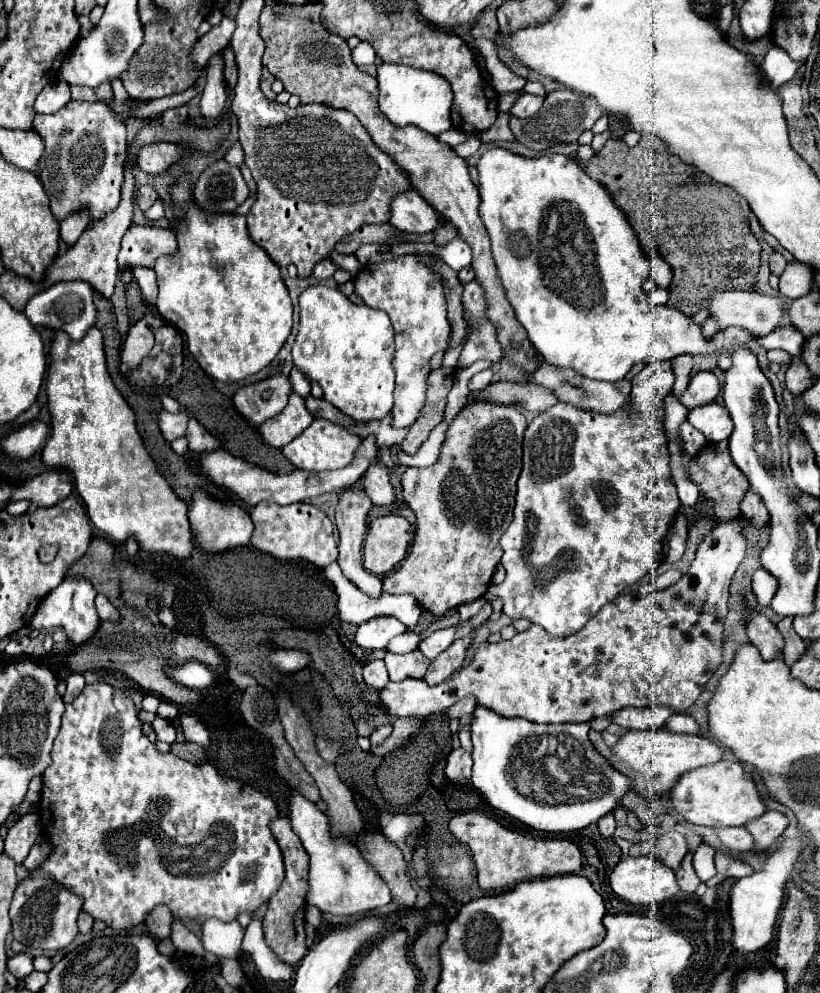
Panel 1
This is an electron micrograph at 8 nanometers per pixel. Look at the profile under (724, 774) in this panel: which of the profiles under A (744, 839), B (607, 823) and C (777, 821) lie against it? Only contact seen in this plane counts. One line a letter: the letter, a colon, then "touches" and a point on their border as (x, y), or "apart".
A: touches (730, 826)
B: apart
C: touches (757, 818)

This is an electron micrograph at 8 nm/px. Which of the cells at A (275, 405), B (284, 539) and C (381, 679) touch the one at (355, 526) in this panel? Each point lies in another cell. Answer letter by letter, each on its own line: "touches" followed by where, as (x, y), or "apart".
A: apart
B: touches (337, 551)
C: apart

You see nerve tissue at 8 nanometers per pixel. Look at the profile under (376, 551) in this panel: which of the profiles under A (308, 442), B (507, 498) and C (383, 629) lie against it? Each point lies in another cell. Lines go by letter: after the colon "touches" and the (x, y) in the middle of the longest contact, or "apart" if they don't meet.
A: apart
B: touches (404, 557)
C: apart

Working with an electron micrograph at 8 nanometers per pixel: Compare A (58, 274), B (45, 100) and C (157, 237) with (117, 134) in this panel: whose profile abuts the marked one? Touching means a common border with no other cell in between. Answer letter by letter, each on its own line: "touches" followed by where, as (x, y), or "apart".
A: touches (119, 202)
B: touches (54, 111)
C: apart

